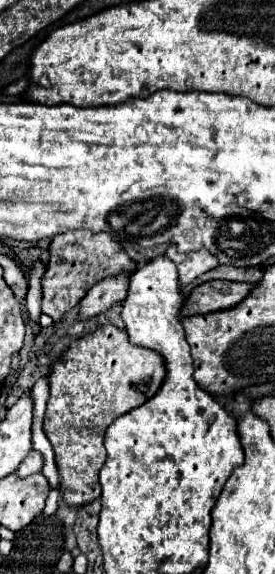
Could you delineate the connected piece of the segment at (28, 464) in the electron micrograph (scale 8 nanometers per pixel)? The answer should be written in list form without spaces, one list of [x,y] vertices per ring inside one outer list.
[[[31,451],[23,459],[23,463],[19,465],[17,475],[19,477],[27,477],[27,475],[33,475],[33,473],[39,473],[41,469],[43,469],[43,455],[39,451]]]

